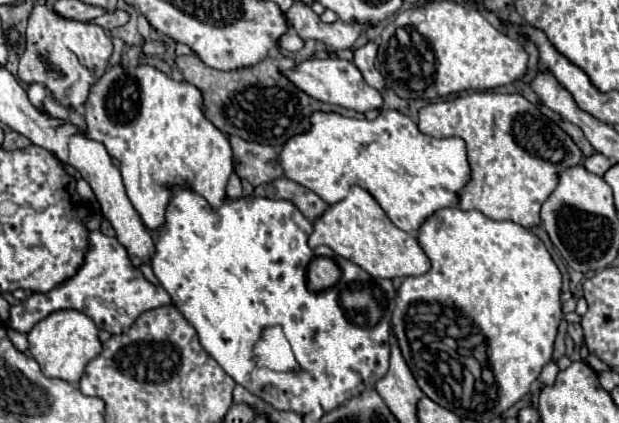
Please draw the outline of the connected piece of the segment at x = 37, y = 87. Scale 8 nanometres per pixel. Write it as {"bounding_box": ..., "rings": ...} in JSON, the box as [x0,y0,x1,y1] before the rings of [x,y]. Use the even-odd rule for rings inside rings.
{"bounding_box":[27,83,47,111],"rings":[[[40,83],[30,84],[27,94],[30,99],[30,102],[34,106],[40,107],[40,109],[42,109],[42,111],[45,111],[45,109],[43,107],[43,100],[47,95],[47,89],[46,89],[46,87],[44,87],[44,85],[42,85]]]}

